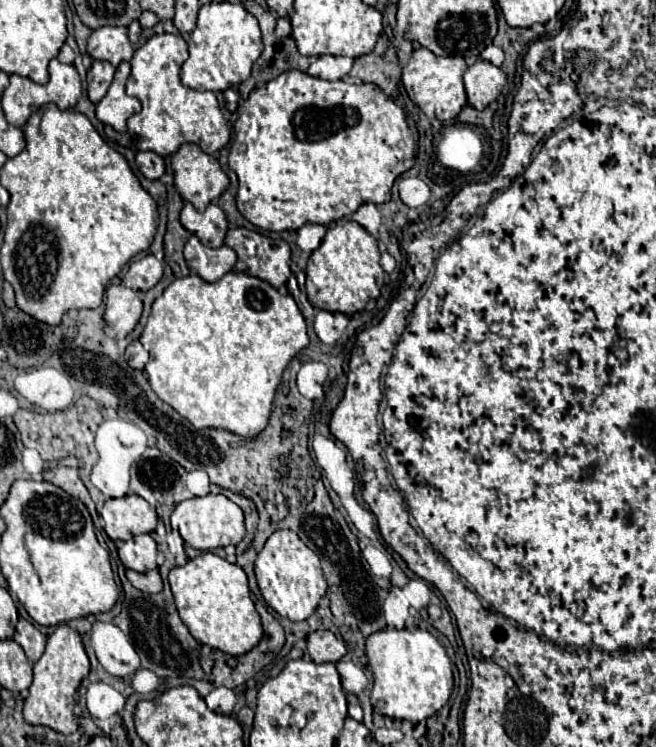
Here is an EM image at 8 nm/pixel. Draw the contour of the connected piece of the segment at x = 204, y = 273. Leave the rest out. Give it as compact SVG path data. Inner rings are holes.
M193 235L185 243L185 261L187 261L187 267L193 269L203 281L215 283L217 279L221 279L225 273L233 269L237 255L227 245L219 249L211 249Z

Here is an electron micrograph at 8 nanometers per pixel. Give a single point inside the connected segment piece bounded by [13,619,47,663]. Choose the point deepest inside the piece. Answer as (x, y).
(27, 635)

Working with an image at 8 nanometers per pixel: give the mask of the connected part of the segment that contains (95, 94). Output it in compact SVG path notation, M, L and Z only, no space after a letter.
M93 61L91 69L87 71L87 93L93 103L99 103L101 97L107 93L115 75L115 67L109 61Z

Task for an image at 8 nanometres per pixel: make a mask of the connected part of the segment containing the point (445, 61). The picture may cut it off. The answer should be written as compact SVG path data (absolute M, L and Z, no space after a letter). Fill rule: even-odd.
M419 47L413 51L411 61L403 67L403 85L407 89L409 99L429 117L449 123L457 119L459 111L467 105L467 95L463 87L463 73L467 63L463 57L437 57L429 49Z

